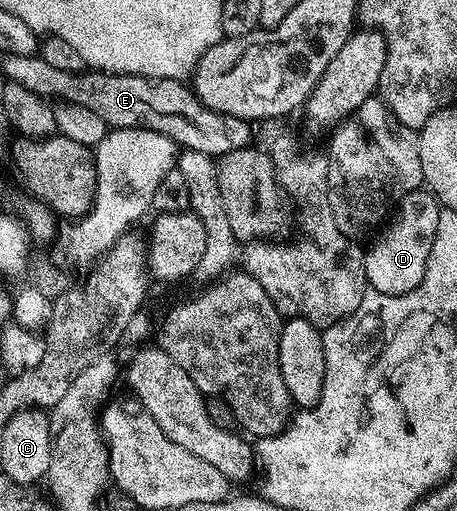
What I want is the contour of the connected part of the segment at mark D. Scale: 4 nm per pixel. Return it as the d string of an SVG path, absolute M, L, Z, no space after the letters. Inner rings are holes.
M427 188L415 190L400 198L382 229L375 235L376 243L367 247L364 255L366 276L371 289L380 294L398 296L422 284L426 276L426 260L430 260L430 248L434 248L434 240L438 236L441 209L440 201Z

